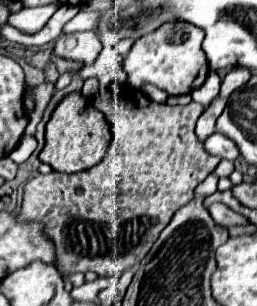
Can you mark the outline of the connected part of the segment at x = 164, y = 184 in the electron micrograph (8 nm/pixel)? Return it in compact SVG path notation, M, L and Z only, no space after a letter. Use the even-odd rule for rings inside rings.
M121 84L101 88L95 96L95 106L105 114L111 126L111 142L105 158L93 168L75 174L37 174L25 184L21 212L17 216L17 222L41 222L43 234L49 236L49 242L55 242L55 266L63 278L69 278L75 272L85 274L87 270L93 270L99 276L117 278L125 270L139 266L173 214L193 200L195 186L219 164L219 158L205 152L195 134L195 124L203 112L203 106L197 102L189 102L187 106L157 104L149 102L141 90Z

